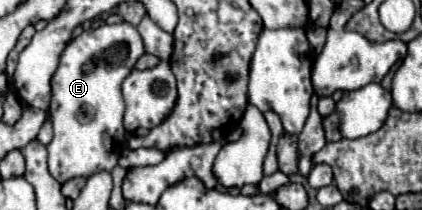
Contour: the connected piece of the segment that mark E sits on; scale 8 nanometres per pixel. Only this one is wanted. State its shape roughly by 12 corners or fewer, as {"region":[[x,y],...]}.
{"region":[[126,21],[66,45],[48,109],[58,183],[112,171],[120,85],[142,55]]}

